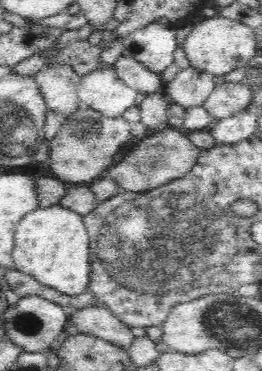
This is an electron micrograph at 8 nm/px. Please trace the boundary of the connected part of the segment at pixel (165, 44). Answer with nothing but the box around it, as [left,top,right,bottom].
[122,22,177,74]

